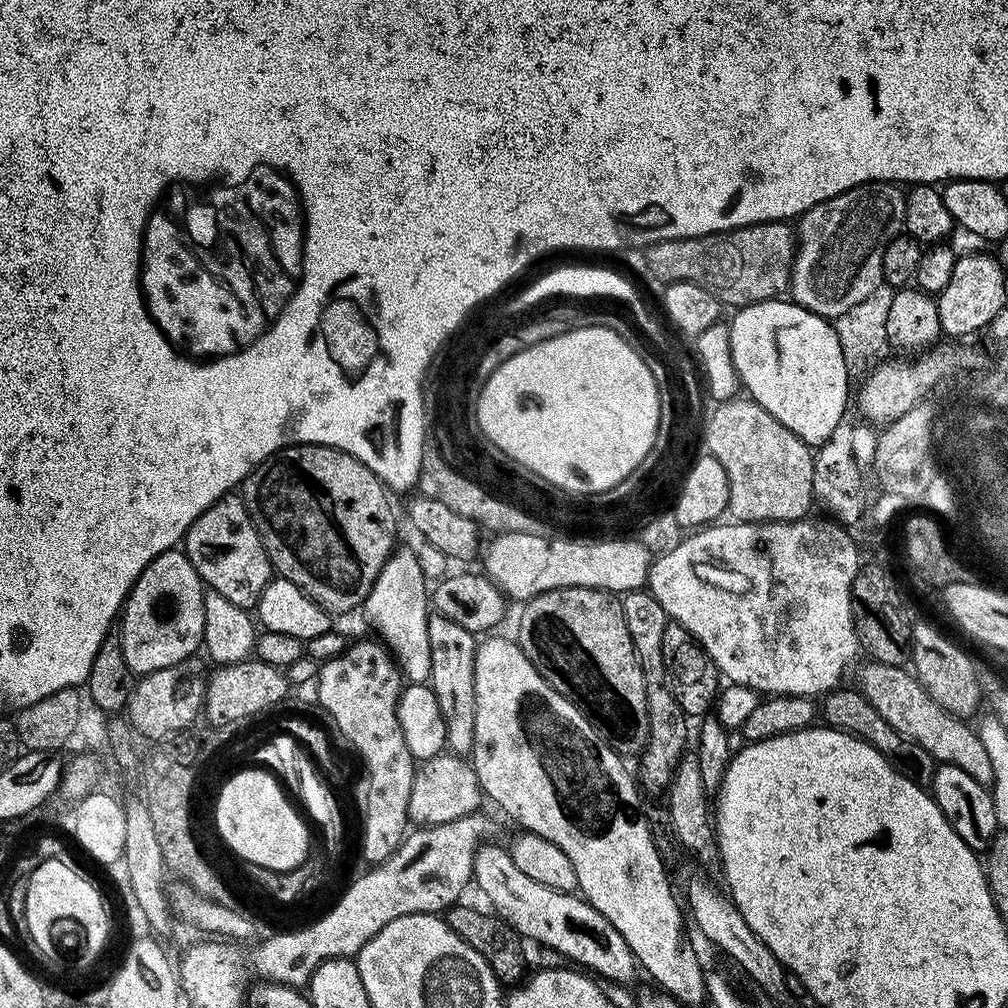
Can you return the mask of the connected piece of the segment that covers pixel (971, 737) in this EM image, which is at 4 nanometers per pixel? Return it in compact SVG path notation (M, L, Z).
M875 662L867 663L859 665L858 691L868 699L870 706L874 706L874 710L878 710L878 714L882 714L882 718L886 718L886 722L890 722L890 726L894 726L894 730L898 730L898 734L902 734L902 738L910 738L918 742L918 746L930 750L930 754L934 754L940 764L966 770L966 774L970 774L974 782L991 785L994 762L990 762L990 754L986 754L986 746L982 746L979 731L973 725L971 728L967 719L938 706L938 702L934 702L934 698L926 694L924 687L907 667L895 668Z

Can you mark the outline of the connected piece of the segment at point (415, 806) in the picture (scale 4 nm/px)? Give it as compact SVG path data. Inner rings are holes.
M443 752L417 765L411 786L409 819L418 826L445 824L477 813L484 795L471 763L455 753Z

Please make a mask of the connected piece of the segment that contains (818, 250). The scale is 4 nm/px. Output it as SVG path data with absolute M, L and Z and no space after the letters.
M872 180L806 210L794 228L798 243L792 263L791 303L835 318L883 285L882 256L888 243L904 232L905 195L899 183Z

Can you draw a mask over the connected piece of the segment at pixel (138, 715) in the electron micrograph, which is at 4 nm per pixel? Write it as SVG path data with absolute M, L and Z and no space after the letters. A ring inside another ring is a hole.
M199 655L190 656L174 666L166 666L166 670L154 670L148 676L141 676L135 681L126 716L139 735L152 742L160 742L165 738L175 737L172 736L175 732L190 727L195 722L196 715L201 715L210 668L200 659Z

